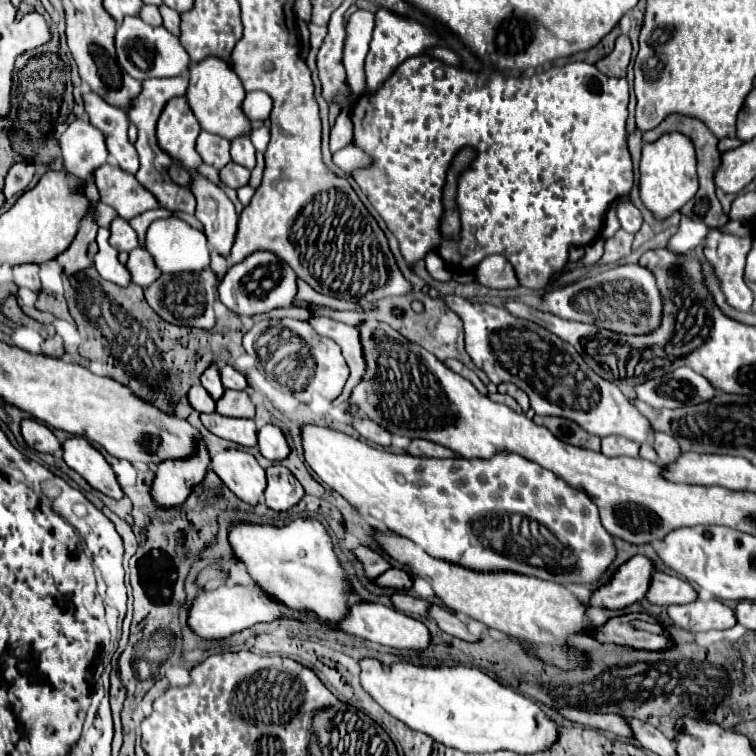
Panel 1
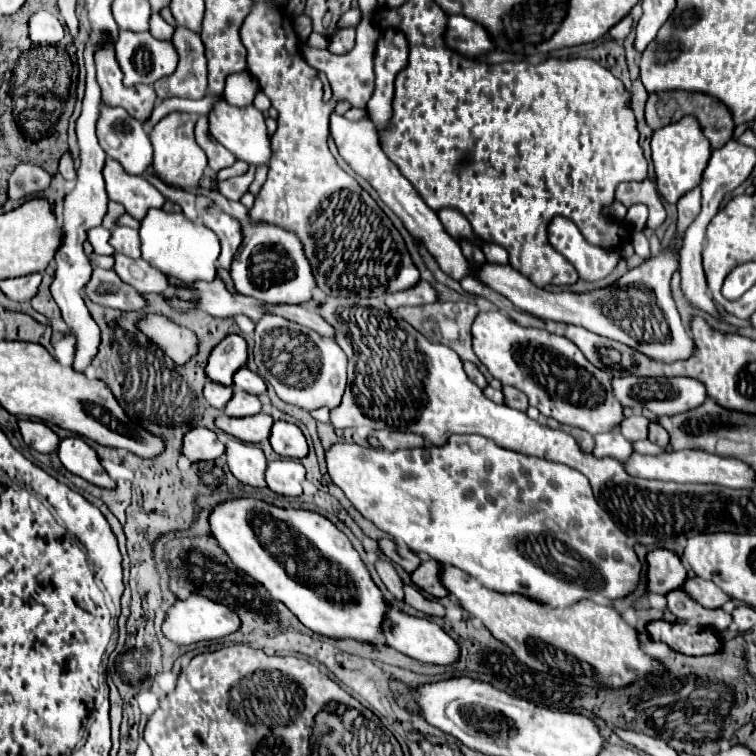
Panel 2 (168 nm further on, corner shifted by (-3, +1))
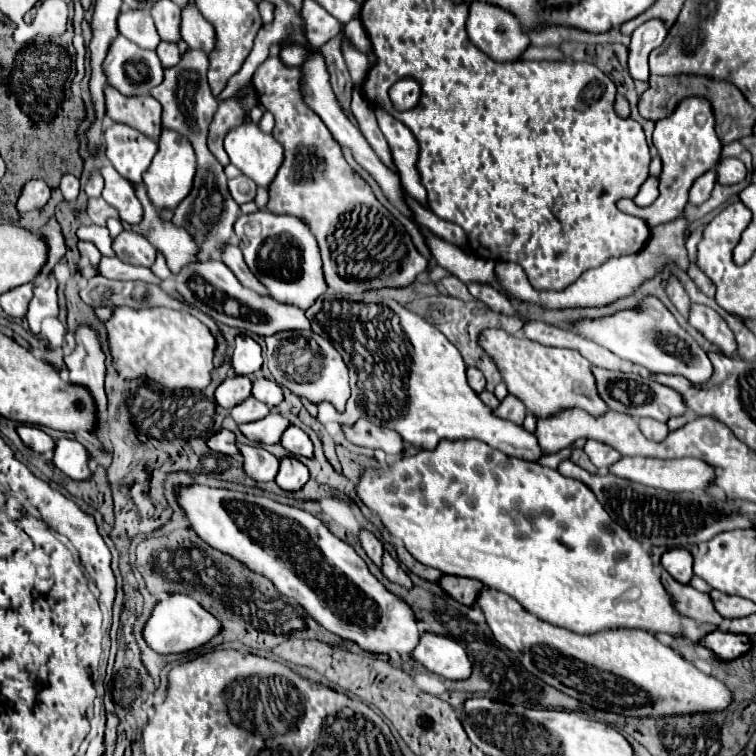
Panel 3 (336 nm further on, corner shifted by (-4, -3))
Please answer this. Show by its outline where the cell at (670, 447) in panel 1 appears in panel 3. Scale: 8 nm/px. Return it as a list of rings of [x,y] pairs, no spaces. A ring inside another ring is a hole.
[[[641,418],[639,420],[639,428],[641,432],[649,438],[649,440],[655,440],[655,442],[661,442],[669,430],[667,430],[667,424],[659,422],[659,420],[653,420],[653,418]]]

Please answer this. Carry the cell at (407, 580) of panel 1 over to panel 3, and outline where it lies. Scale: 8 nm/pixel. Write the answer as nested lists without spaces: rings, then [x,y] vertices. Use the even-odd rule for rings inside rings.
[[[443,576],[441,578],[441,588],[451,594],[457,602],[473,606],[477,602],[479,590],[483,590],[483,584],[479,584],[479,580],[471,580],[471,578],[461,578],[461,576]]]

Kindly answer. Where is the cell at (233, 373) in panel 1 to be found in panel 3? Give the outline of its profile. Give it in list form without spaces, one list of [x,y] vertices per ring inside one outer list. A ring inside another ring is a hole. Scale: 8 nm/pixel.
[[[259,378],[259,380],[253,380],[253,396],[267,404],[269,408],[273,406],[279,406],[283,402],[283,390],[279,384],[275,384],[273,380],[267,380],[267,378]]]

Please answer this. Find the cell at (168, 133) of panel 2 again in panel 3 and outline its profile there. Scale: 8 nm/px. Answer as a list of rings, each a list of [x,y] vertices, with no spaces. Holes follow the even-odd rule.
[[[163,130],[161,138],[159,138],[159,150],[157,150],[151,166],[143,174],[143,184],[147,188],[147,196],[149,196],[151,204],[155,204],[159,210],[163,210],[163,208],[173,210],[191,192],[193,176],[195,176],[195,152],[193,152],[191,144],[181,134]]]

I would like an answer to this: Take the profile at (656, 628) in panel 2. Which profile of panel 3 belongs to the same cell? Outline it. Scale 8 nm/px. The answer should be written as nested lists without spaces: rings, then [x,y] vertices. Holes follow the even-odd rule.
[[[715,630],[707,636],[703,636],[703,640],[699,644],[713,650],[723,660],[733,660],[751,648],[751,638],[745,634],[731,634],[731,632]]]

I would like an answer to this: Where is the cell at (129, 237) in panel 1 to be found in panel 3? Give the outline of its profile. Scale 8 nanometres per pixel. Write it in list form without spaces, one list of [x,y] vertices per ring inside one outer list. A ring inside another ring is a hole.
[[[123,230],[113,240],[113,250],[121,262],[129,262],[135,266],[151,266],[155,262],[155,248],[143,236],[135,232]]]

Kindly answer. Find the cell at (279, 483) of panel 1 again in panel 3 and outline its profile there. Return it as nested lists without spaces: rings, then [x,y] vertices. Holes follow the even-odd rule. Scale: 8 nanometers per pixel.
[[[293,456],[281,458],[281,468],[279,468],[275,482],[283,490],[299,490],[307,480],[309,480],[309,470],[303,462],[299,462]]]

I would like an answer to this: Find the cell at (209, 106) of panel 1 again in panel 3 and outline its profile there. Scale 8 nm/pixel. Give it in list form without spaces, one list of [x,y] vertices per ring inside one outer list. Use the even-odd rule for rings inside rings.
[[[247,122],[233,128],[225,136],[225,150],[231,158],[231,164],[237,166],[247,178],[251,178],[261,188],[269,188],[271,180],[277,176],[277,170],[283,162],[283,146],[271,134],[261,132],[255,122]]]

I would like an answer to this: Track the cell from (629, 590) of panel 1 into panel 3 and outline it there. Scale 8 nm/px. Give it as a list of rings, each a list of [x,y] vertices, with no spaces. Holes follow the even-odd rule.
[[[685,548],[667,550],[661,558],[661,564],[681,584],[689,584],[689,580],[693,578],[693,556]]]

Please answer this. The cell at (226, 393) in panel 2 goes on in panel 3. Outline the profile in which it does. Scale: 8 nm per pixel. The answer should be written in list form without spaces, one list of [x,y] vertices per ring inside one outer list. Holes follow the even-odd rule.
[[[235,376],[227,378],[215,392],[217,404],[231,410],[239,402],[247,400],[251,396],[251,378],[249,376]]]

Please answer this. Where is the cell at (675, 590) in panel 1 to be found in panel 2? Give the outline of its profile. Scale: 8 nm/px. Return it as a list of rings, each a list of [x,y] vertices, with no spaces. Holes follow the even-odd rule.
[[[698,576],[686,578],[686,584],[682,584],[682,590],[686,590],[686,594],[690,594],[698,604],[706,608],[720,608],[724,602],[730,600],[730,596],[726,596],[718,586],[714,586],[714,582],[702,580]]]

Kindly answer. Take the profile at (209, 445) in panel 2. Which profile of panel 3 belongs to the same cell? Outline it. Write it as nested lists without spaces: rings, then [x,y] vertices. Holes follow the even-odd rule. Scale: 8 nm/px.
[[[219,430],[217,434],[213,434],[209,440],[207,440],[207,446],[215,452],[221,452],[221,454],[227,454],[227,456],[237,456],[239,450],[237,450],[237,444],[235,444],[235,434],[229,432],[229,430]]]

